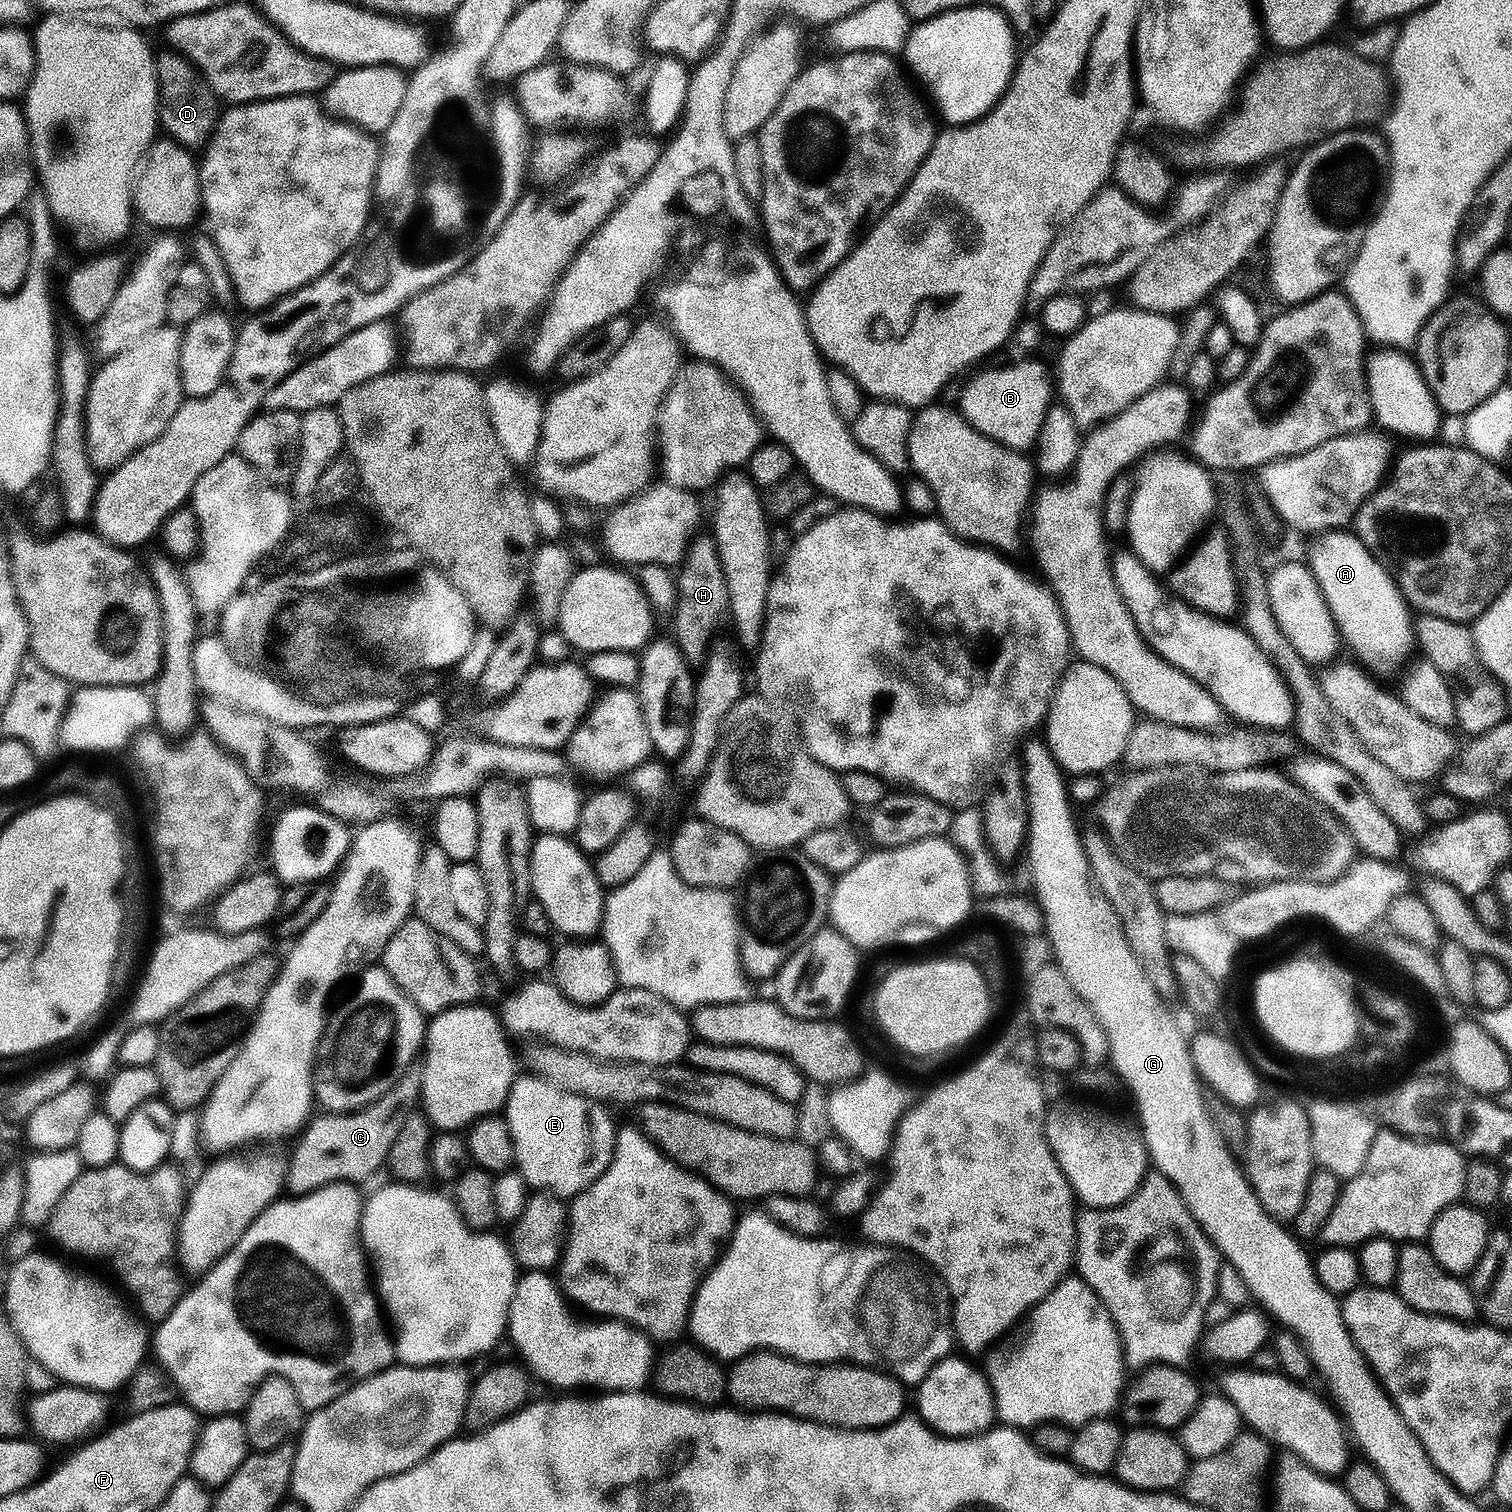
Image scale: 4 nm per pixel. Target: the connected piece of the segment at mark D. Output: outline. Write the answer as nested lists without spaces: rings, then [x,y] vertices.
[[[164,50],[155,57],[157,85],[157,117],[165,135],[189,150],[203,149],[215,131],[218,119],[216,97],[203,76],[184,56]]]

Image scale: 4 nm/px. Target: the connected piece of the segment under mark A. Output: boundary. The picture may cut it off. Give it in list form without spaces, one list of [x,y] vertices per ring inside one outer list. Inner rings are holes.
[[[1351,531],[1326,532],[1313,540],[1316,541],[1308,548],[1306,563],[1330,606],[1343,643],[1347,647],[1349,644],[1355,659],[1373,673],[1402,667],[1412,648],[1414,652],[1417,647],[1416,629],[1413,609],[1400,593],[1391,572],[1380,563],[1373,549],[1367,548]]]

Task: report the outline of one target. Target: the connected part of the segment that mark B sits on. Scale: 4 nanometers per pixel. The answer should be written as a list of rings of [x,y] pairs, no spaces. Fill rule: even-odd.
[[[1036,358],[1020,359],[1024,360],[1008,364],[1005,368],[988,368],[978,373],[961,390],[958,411],[983,436],[989,436],[1005,448],[1028,450],[1035,445],[1042,422],[1053,403],[1054,384],[1050,379],[1050,368],[1046,365],[1032,360]]]

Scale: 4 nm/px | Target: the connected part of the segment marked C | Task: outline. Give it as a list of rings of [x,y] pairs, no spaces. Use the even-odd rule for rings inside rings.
[[[420,1066],[405,1068],[403,1076],[366,1108],[358,1108],[354,1112],[325,1111],[320,1114],[324,1116],[313,1115],[299,1133],[295,1141],[296,1149],[287,1159],[287,1191],[305,1196],[325,1184],[361,1182],[367,1176],[374,1175],[379,1168],[383,1169],[390,1146],[394,1146],[394,1138],[398,1138],[398,1130],[402,1130],[402,1122],[417,1111],[423,1073]]]

